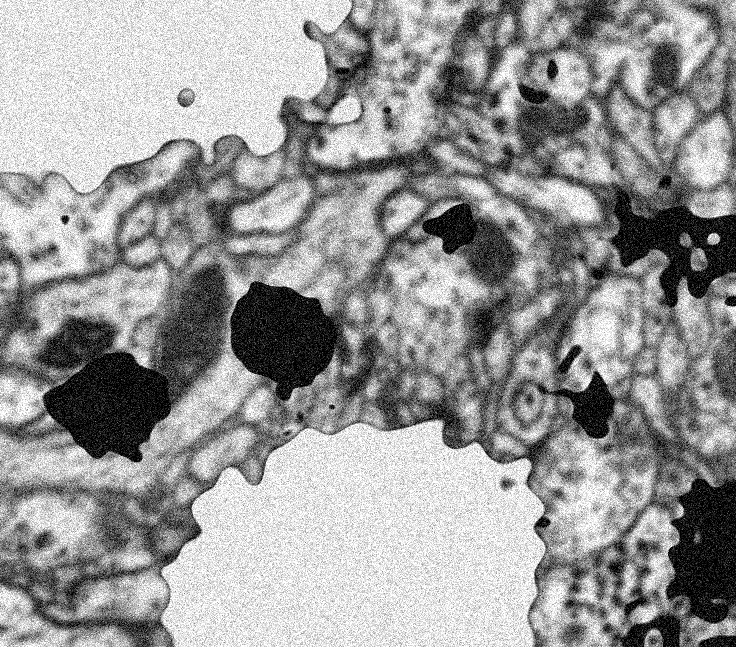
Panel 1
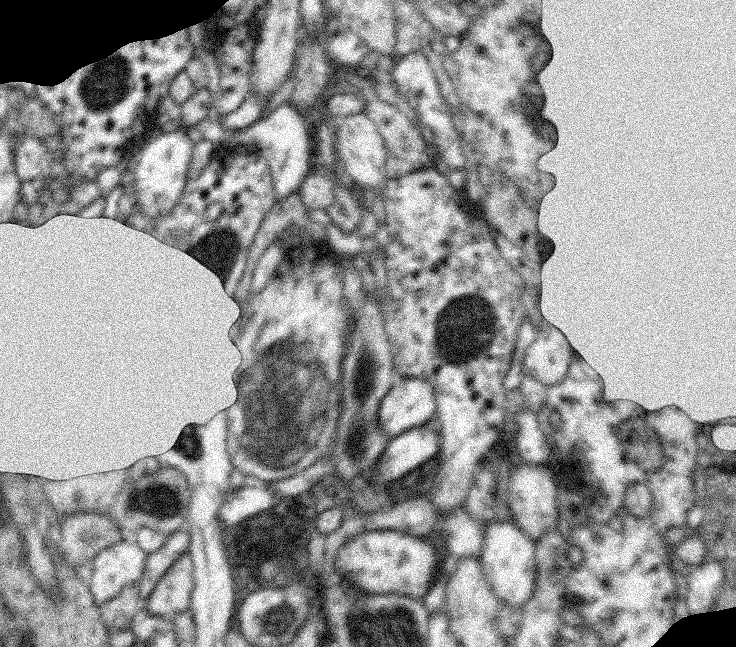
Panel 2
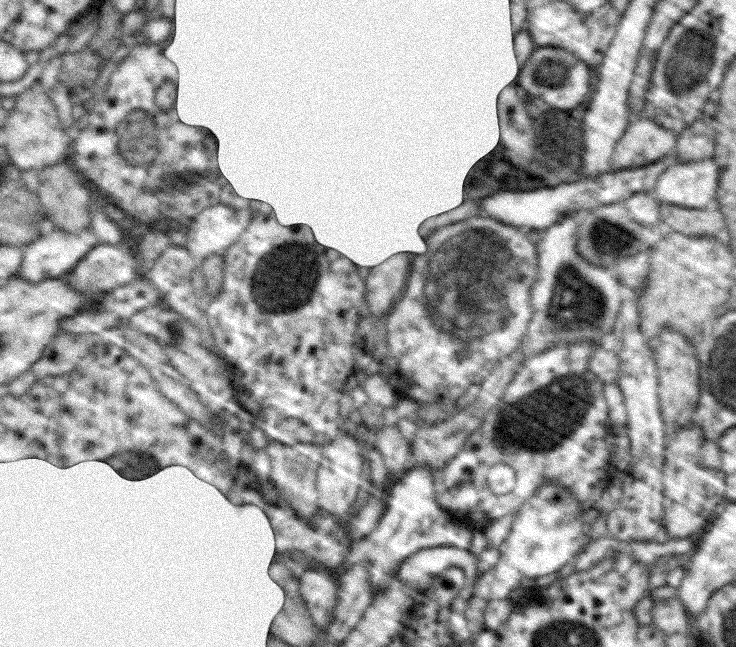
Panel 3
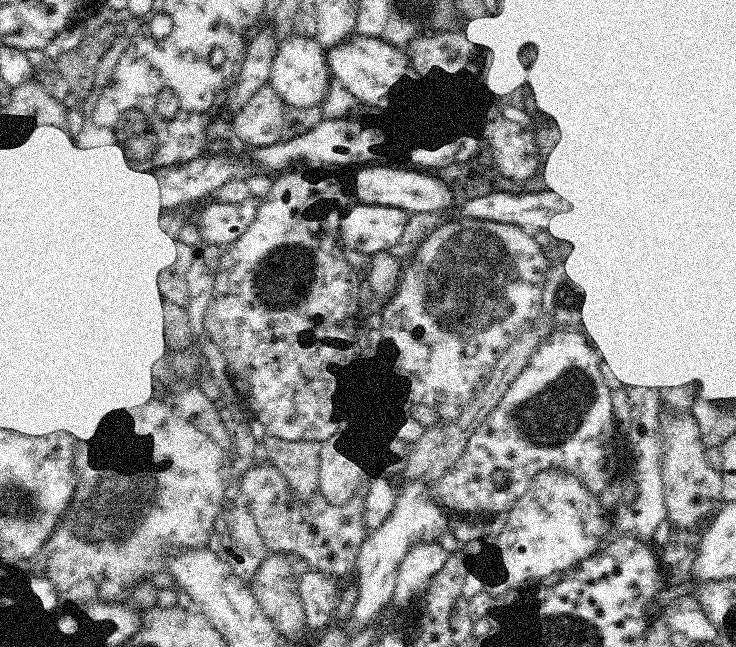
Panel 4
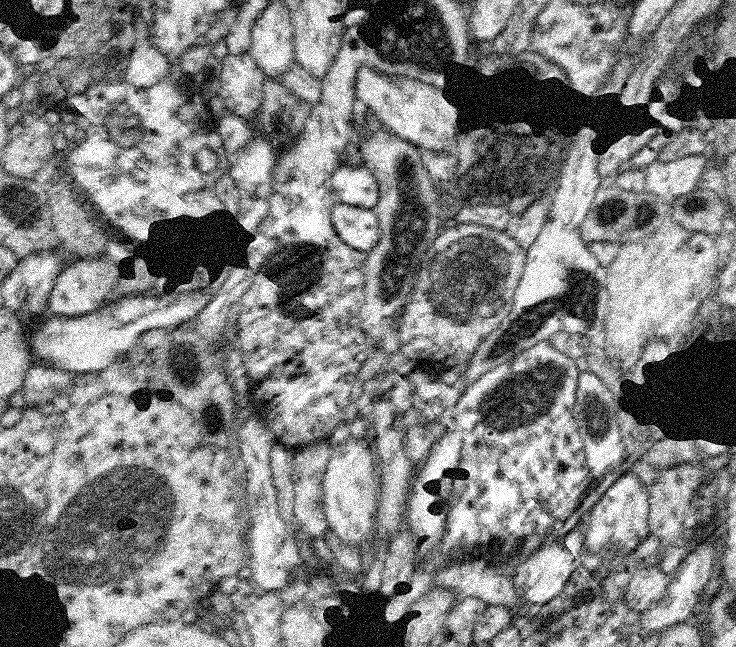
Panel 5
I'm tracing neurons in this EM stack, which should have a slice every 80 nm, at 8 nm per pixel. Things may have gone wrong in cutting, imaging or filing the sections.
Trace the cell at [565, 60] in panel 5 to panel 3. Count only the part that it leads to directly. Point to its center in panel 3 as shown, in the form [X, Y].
[554, 22]

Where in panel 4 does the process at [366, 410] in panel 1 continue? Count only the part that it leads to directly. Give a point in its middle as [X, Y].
[343, 465]

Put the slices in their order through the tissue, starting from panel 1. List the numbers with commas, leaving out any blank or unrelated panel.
1, 4, 3, 2, 5

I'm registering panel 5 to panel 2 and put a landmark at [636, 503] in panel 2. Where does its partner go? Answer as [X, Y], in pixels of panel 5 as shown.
[146, 71]

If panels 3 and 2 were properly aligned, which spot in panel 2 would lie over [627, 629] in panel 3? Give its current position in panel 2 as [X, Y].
[56, 130]

